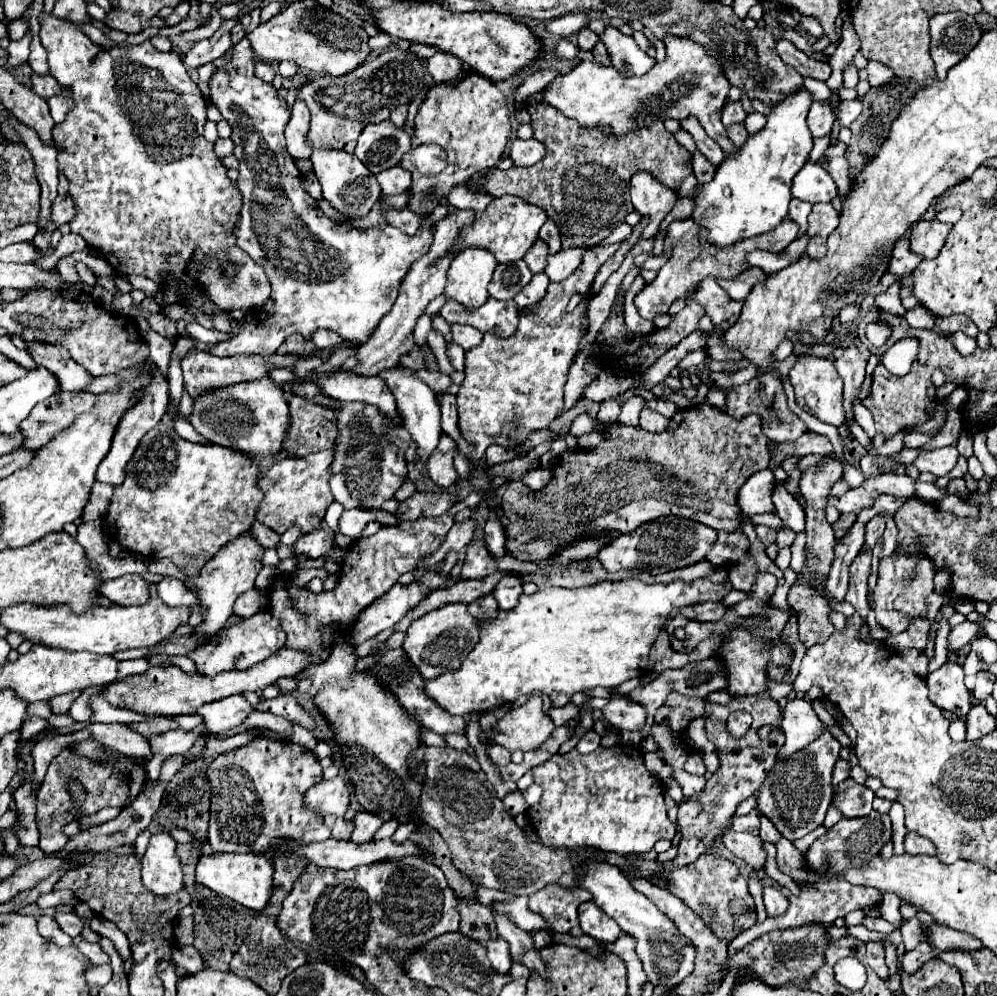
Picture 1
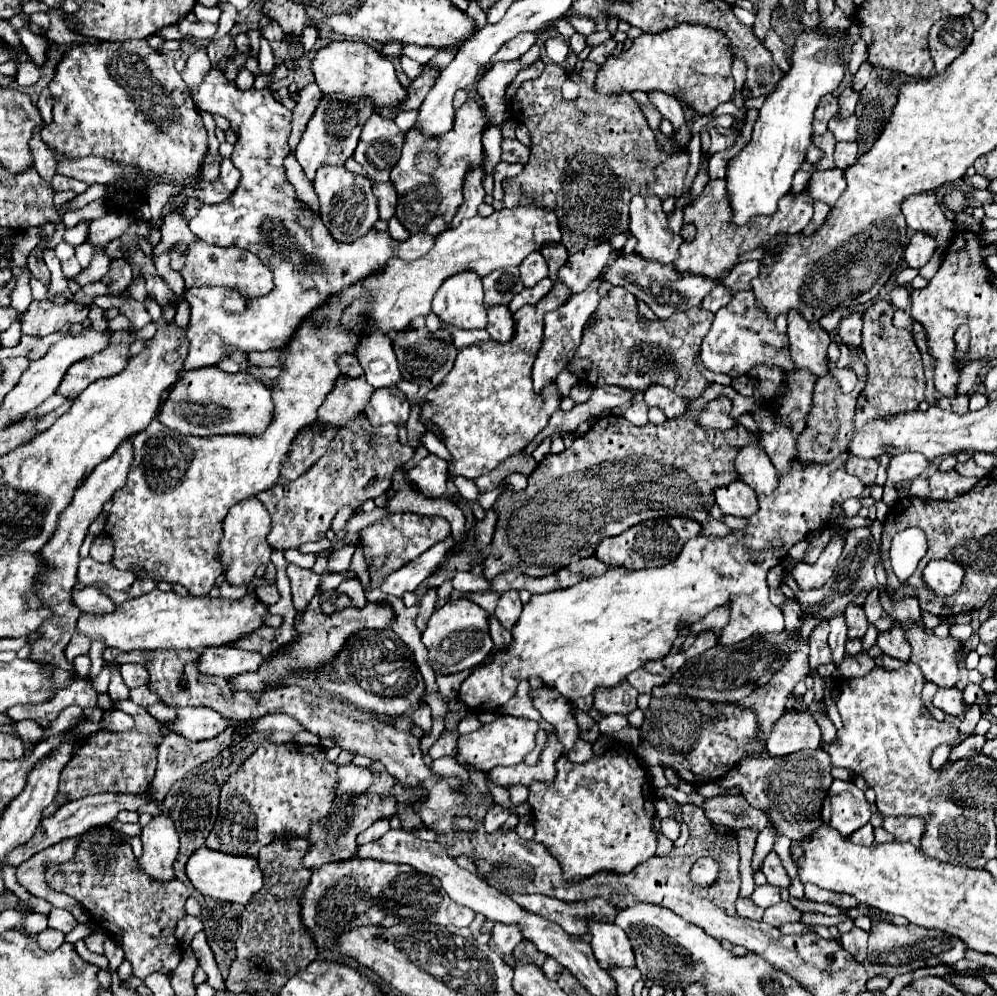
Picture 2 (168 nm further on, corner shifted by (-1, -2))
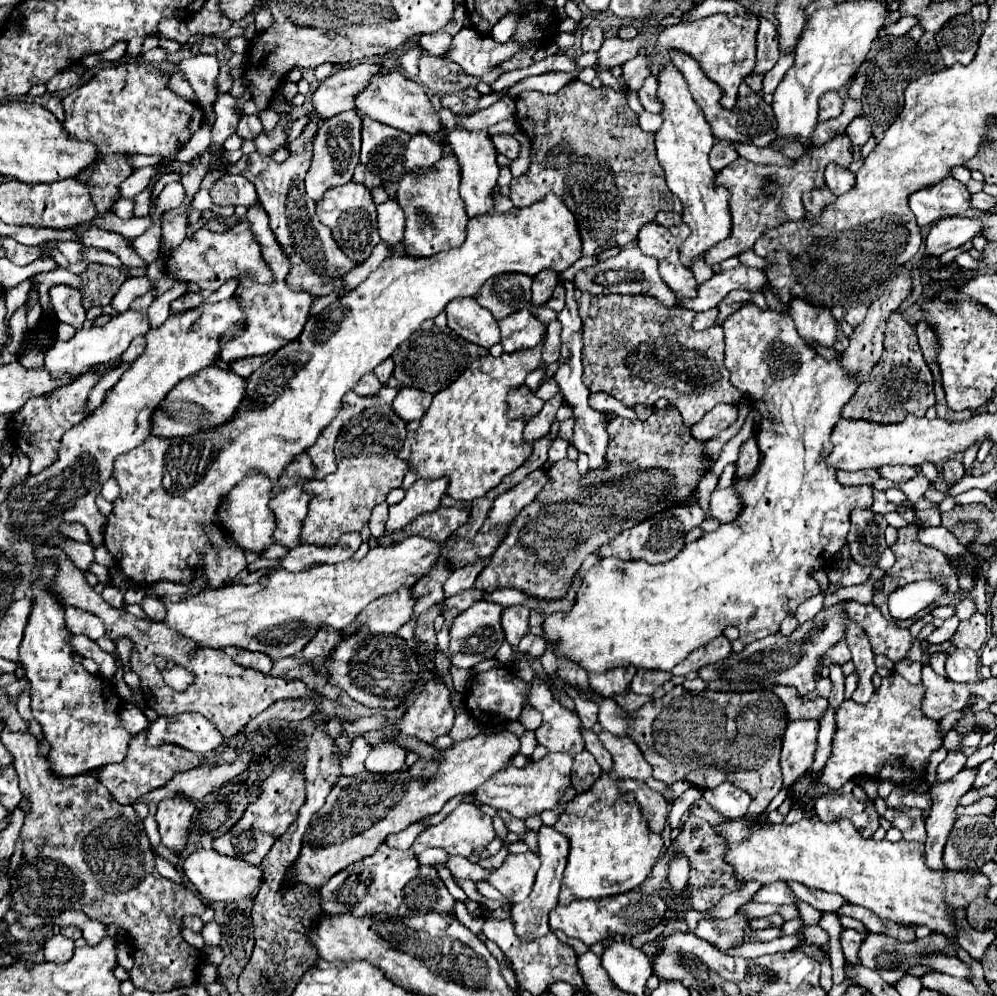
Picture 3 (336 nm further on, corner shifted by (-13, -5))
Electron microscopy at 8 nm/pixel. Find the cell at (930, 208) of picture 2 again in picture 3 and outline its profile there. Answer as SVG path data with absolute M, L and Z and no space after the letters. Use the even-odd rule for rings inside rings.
M949 178L933 188L923 188L921 192L909 196L909 206L917 218L917 224L923 228L941 218L965 214L971 208L971 194L965 184Z

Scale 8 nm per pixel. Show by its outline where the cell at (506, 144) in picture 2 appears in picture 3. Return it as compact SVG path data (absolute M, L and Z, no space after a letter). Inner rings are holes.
M499 134L499 136L491 136L491 140L493 140L493 146L497 148L497 152L505 154L509 160L515 160L519 156L521 146L519 146L519 142L513 136Z

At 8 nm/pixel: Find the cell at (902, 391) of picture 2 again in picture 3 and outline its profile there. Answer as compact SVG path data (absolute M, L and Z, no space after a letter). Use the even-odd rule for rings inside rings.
M897 310L887 320L885 330L885 352L881 362L873 370L873 376L863 384L851 402L843 408L843 418L851 420L871 420L871 422L901 422L905 414L925 416L925 410L935 406L935 386L931 370L923 358L913 326Z

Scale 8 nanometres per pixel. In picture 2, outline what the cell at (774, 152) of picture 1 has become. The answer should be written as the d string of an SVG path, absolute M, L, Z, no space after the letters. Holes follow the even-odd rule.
M807 29L797 37L789 59L789 71L759 109L751 141L729 163L727 193L735 213L733 223L745 225L755 215L773 215L777 211L777 201L791 189L793 175L805 161L805 149L811 145L813 111L819 99L835 91L845 75L841 51L841 39L829 37L819 29Z

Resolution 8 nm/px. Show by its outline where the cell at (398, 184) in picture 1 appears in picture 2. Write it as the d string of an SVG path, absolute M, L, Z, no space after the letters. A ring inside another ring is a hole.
M391 181L387 183L375 183L373 185L373 193L377 197L377 207L379 207L379 219L389 221L395 215L395 207L397 207L397 193Z

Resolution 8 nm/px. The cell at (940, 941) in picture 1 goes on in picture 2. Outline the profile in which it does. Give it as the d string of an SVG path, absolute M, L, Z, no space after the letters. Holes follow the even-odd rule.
M873 923L869 931L869 949L867 949L867 961L873 965L875 975L893 979L903 973L915 971L923 965L951 965L965 957L965 943L957 937L943 935L935 929L921 929L919 925L907 925L897 927L893 923Z

